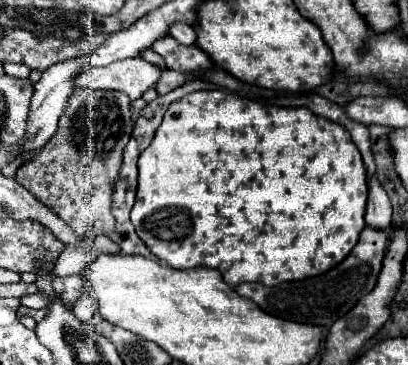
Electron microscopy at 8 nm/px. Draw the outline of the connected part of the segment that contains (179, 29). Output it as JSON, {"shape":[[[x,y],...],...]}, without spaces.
{"shape":[[[179,22],[179,24],[173,24],[171,28],[169,28],[169,34],[171,36],[175,36],[181,44],[195,44],[195,30],[189,26],[189,24],[183,24],[183,22]]]}

